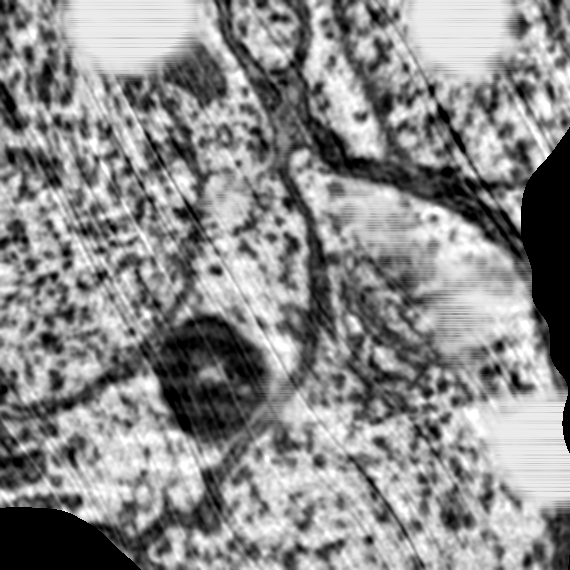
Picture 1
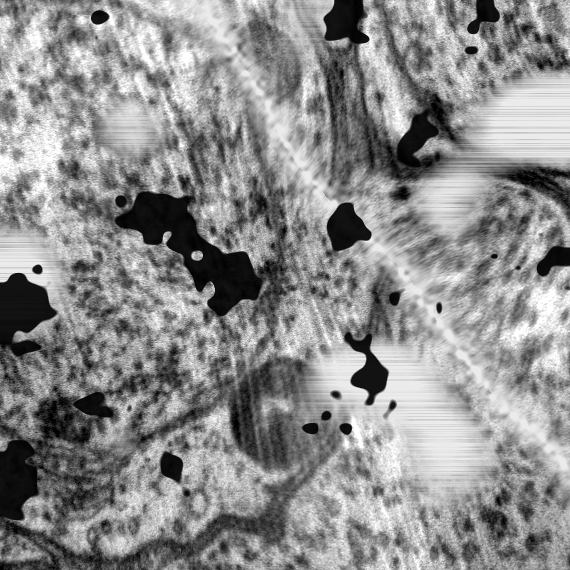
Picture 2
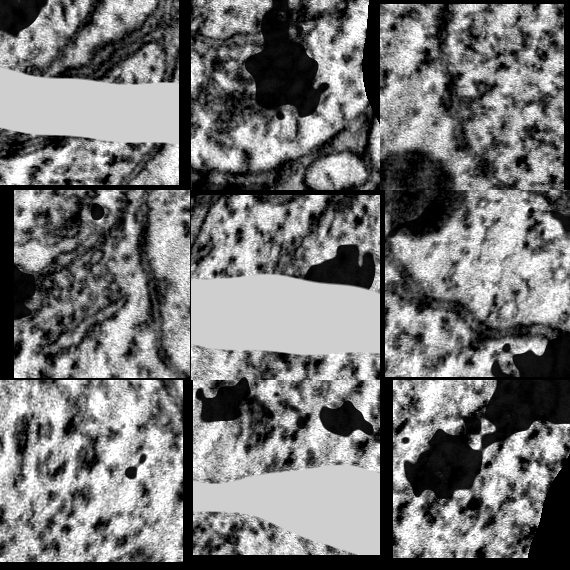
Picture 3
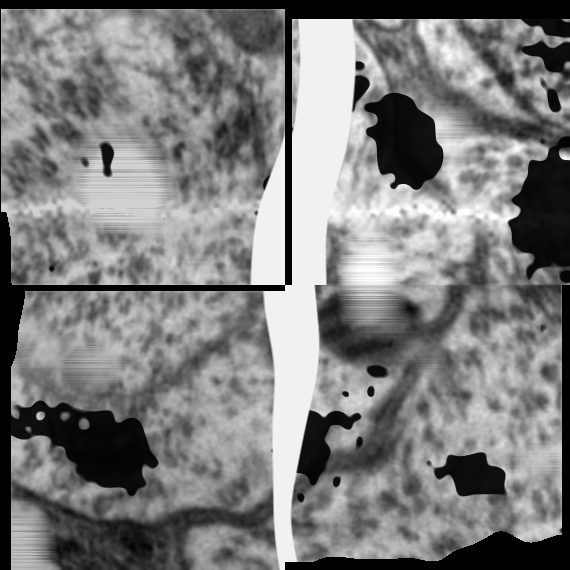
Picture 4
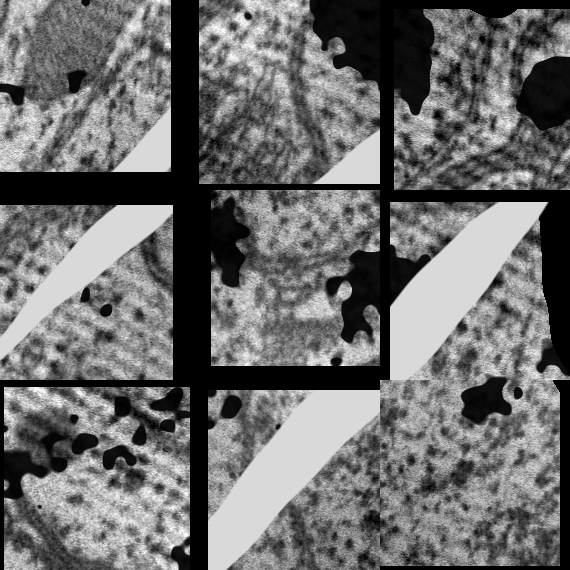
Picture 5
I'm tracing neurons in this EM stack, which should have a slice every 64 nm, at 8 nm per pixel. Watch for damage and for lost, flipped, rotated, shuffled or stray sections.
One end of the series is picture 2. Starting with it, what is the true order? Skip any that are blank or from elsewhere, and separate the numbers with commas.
2, 1, 4, 3, 5

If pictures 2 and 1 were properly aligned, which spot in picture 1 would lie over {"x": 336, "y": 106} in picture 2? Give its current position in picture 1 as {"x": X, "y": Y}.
{"x": 273, "y": 112}

